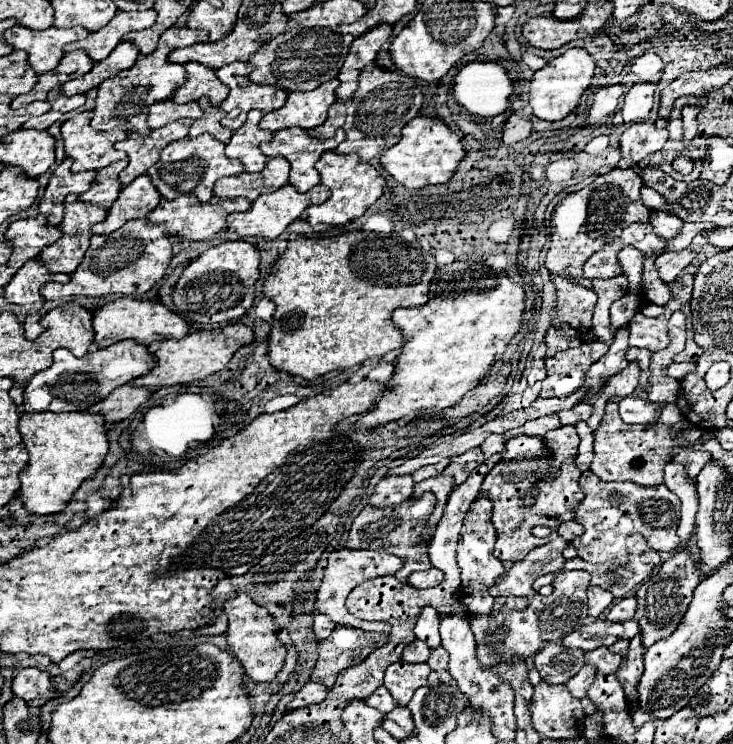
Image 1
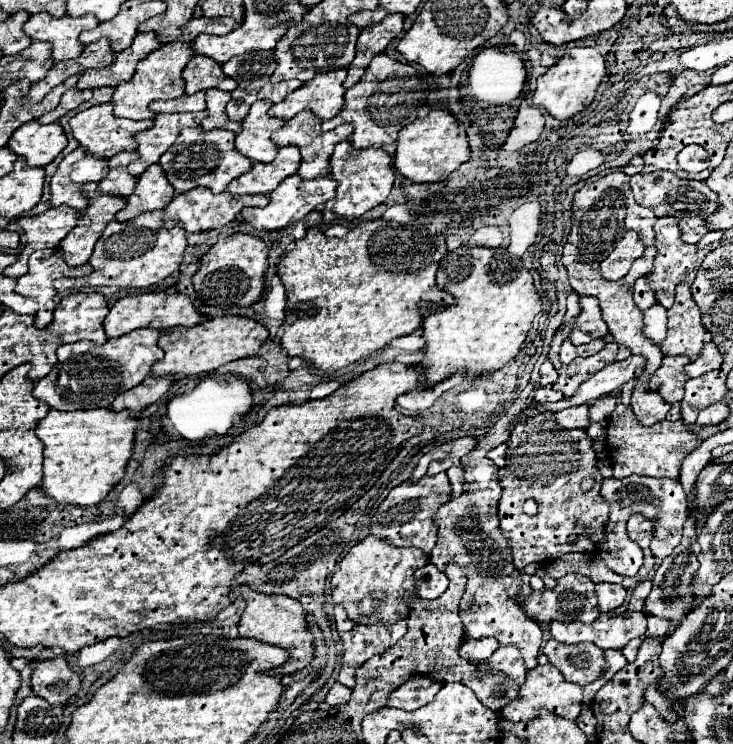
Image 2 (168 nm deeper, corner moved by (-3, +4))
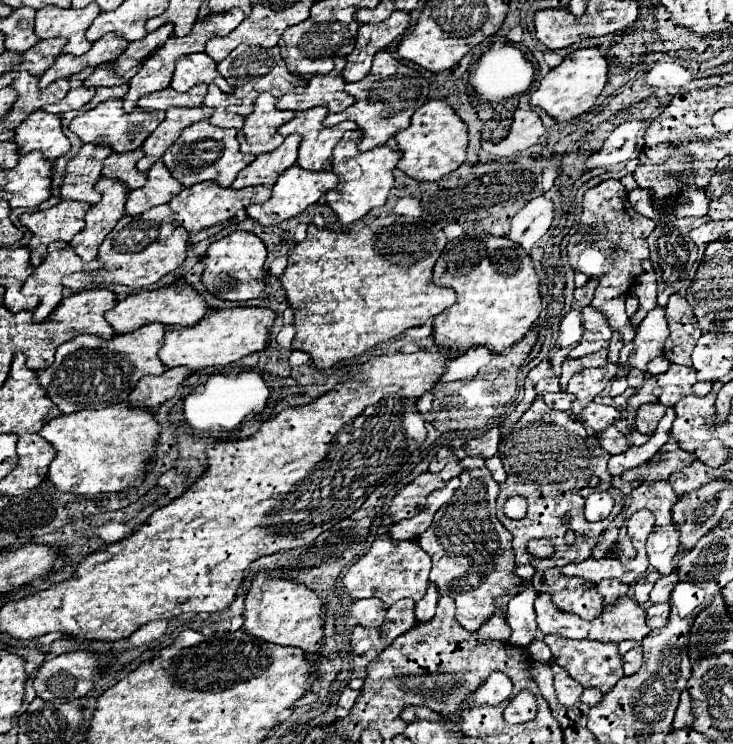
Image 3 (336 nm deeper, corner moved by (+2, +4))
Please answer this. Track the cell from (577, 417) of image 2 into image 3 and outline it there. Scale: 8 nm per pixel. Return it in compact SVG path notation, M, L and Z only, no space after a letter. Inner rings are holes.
M591 402L591 404L581 412L581 418L585 420L583 424L587 426L587 430L601 432L601 430L607 430L613 422L617 422L617 418L621 418L621 414L619 414L619 410L613 408L613 406Z

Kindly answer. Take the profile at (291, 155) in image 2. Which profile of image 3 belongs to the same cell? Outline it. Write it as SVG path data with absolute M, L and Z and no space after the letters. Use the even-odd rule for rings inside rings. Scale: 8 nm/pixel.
M293 134L293 136L287 136L277 150L259 154L245 170L241 170L241 174L235 178L231 188L239 190L247 186L257 186L257 184L273 186L281 176L281 172L295 164L299 144L301 144L301 136Z

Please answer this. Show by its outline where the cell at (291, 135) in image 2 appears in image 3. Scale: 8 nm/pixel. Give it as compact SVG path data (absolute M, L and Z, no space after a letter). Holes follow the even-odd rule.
M315 106L297 114L293 120L289 120L277 130L281 136L289 136L289 134L303 136L297 164L303 166L305 170L327 170L333 146L343 138L347 130L357 128L355 122L341 122L335 128L325 128L323 120L327 114L329 108Z

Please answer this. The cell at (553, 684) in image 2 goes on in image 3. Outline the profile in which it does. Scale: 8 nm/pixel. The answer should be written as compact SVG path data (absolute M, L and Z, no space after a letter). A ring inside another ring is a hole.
M553 664L551 666L553 676L555 676L555 692L557 698L563 706L573 706L579 702L579 696L583 692L583 686L579 682L575 682L573 678L569 678L569 674L565 674L565 670L561 670L561 666Z

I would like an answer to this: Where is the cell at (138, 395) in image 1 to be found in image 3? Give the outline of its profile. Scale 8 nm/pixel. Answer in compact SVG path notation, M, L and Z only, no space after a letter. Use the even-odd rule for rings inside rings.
M185 366L181 368L169 368L161 376L145 376L137 384L137 388L129 394L131 406L145 406L145 408L159 408L165 400L173 398L179 390L179 386L191 376Z

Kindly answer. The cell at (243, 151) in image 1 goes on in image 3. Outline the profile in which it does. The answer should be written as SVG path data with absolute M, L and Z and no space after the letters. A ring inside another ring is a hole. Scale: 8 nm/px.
M259 94L253 114L245 118L245 126L237 134L241 152L263 154L281 146L283 136L277 134L277 128L289 122L291 118L295 118L295 112L277 110L275 98L271 94Z

